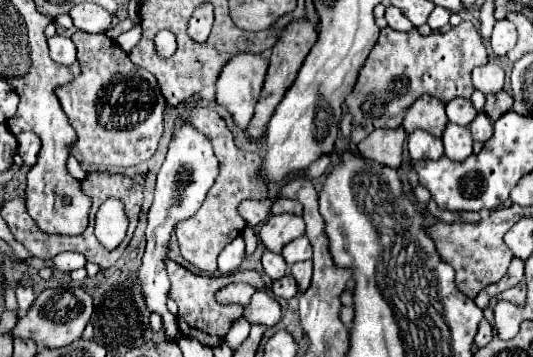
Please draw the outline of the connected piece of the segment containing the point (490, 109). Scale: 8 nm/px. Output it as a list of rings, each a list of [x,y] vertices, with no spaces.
[[[500,90],[496,94],[486,94],[486,104],[484,104],[482,112],[494,122],[494,120],[498,120],[498,116],[506,114],[512,108],[512,102],[514,102],[512,96],[504,90]]]

